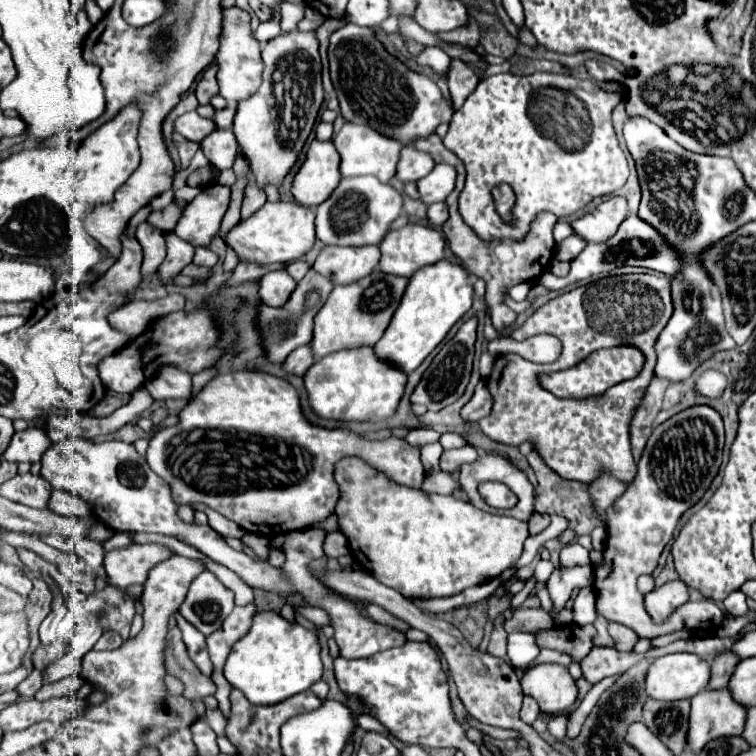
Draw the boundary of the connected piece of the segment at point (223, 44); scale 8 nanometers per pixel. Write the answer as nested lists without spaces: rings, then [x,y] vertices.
[[[238,7],[224,9],[224,21],[222,21],[222,37],[220,37],[220,49],[216,55],[216,63],[220,65],[218,71],[218,85],[220,95],[230,103],[236,105],[240,99],[248,99],[248,95],[254,95],[260,87],[262,79],[262,59],[260,59],[260,45],[252,37],[250,31],[250,15]]]

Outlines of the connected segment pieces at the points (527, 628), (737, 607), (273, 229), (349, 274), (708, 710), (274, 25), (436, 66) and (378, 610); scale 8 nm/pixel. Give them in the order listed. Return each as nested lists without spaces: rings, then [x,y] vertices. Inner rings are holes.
[[[518,607],[514,617],[506,621],[506,631],[520,631],[520,633],[538,633],[544,629],[552,629],[552,617],[544,609],[524,609]]]
[[[734,591],[724,599],[724,607],[730,615],[746,615],[746,595],[742,591]]]
[[[266,201],[264,207],[258,209],[252,217],[238,223],[226,235],[226,241],[242,261],[254,261],[260,265],[270,265],[270,263],[280,265],[280,263],[296,261],[304,253],[308,253],[316,241],[314,209],[290,201],[276,201],[276,203]]]
[[[324,247],[314,263],[314,269],[328,277],[334,285],[354,283],[374,271],[380,261],[380,249],[368,247]]]
[[[706,689],[692,697],[688,747],[694,753],[710,741],[726,735],[742,735],[746,723],[746,709],[732,699],[728,689]]]
[[[274,11],[274,19],[268,21],[268,23],[260,23],[258,31],[256,31],[256,39],[260,45],[268,43],[268,39],[274,39],[276,35],[280,35],[280,13]]]
[[[426,47],[426,51],[416,57],[416,65],[428,65],[436,75],[442,77],[450,67],[450,57],[438,47]]]
[[[370,604],[369,606],[365,607],[365,611],[367,612],[368,616],[378,623],[384,623],[384,625],[396,627],[396,629],[400,629],[400,631],[406,631],[406,629],[408,629],[408,623],[400,621],[398,617],[394,617],[394,615],[388,613],[380,606]]]

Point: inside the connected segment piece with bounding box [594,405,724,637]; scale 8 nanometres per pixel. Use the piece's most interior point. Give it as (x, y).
(683, 455)

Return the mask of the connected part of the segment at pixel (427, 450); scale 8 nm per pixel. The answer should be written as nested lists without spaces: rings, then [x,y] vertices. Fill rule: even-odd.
[[[430,443],[430,445],[424,445],[422,449],[422,463],[426,467],[426,473],[436,473],[440,471],[438,467],[438,461],[440,461],[440,455],[442,455],[442,445],[440,443]]]

